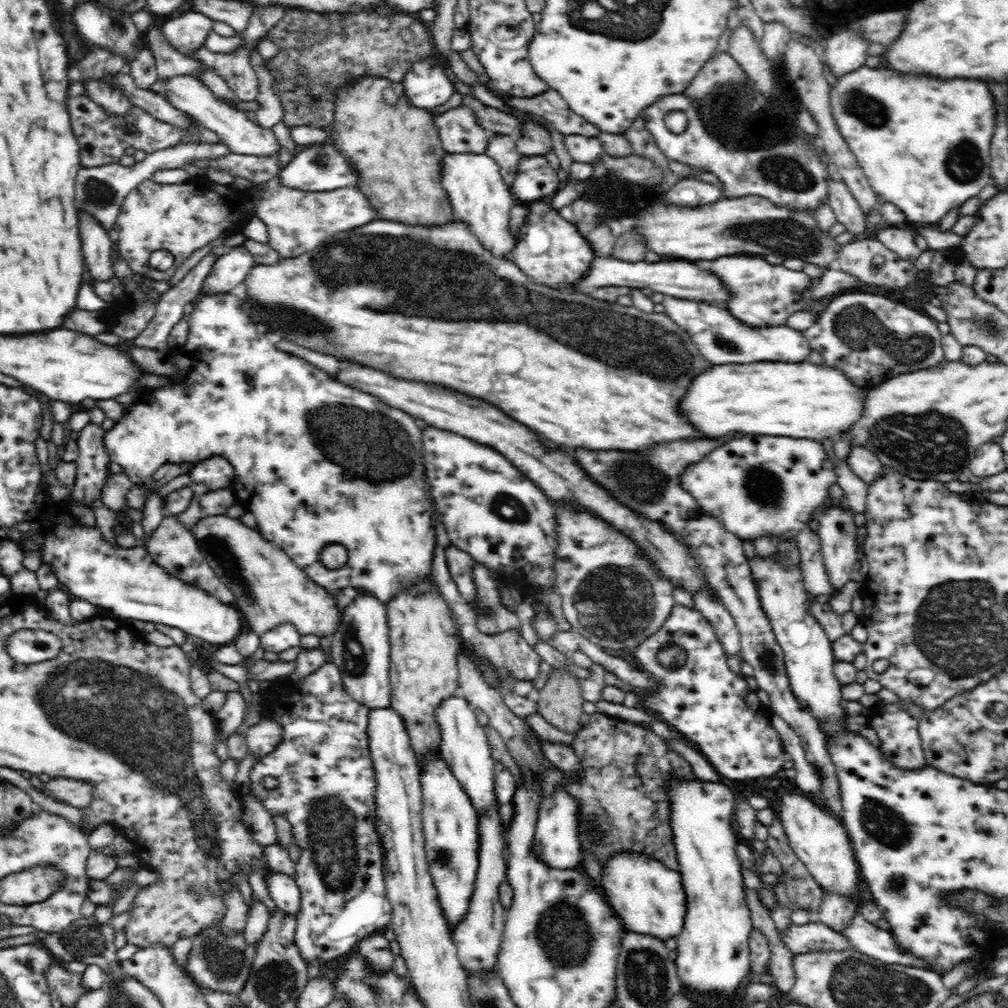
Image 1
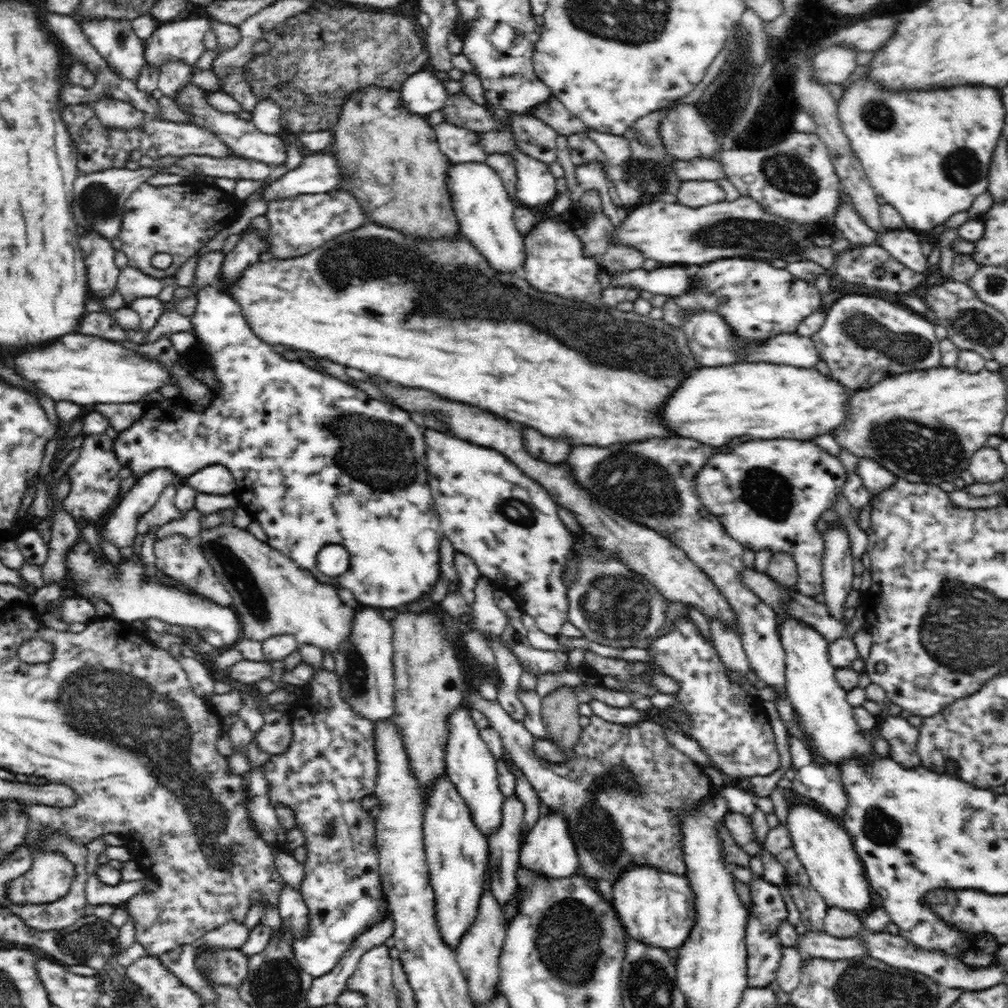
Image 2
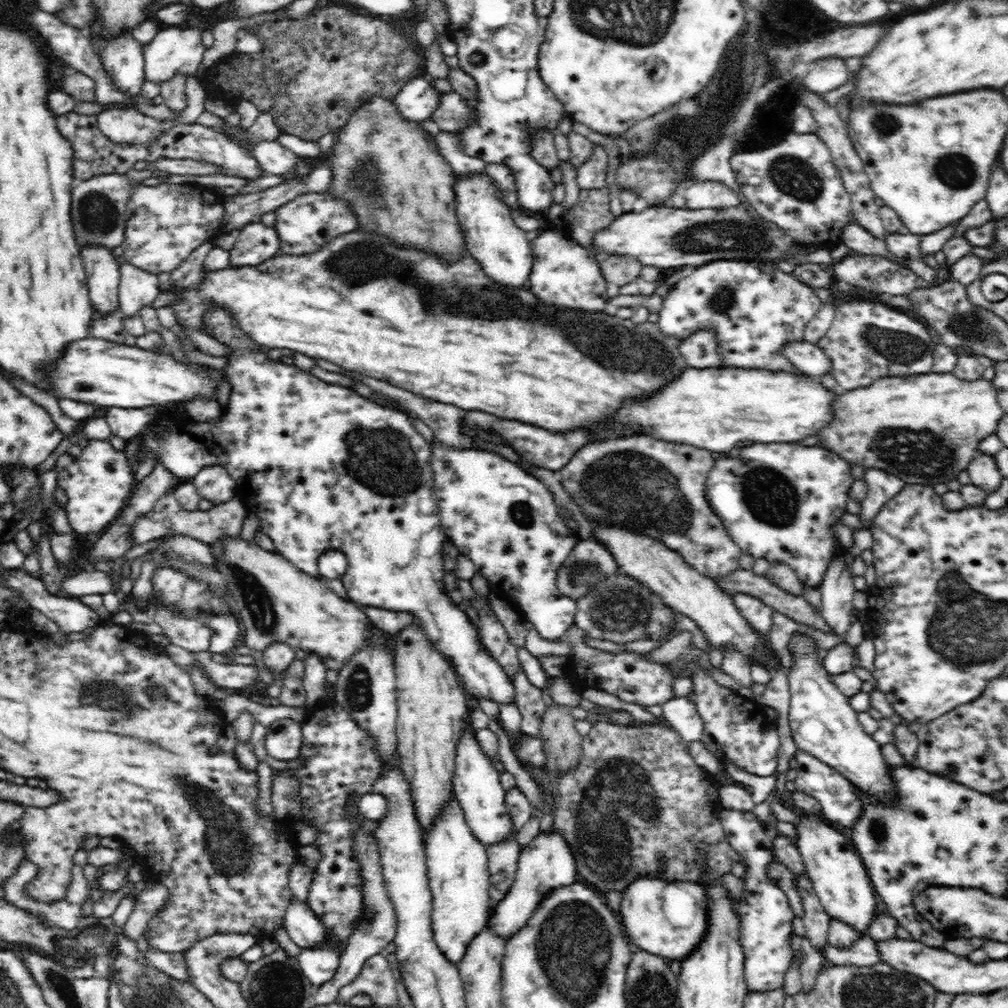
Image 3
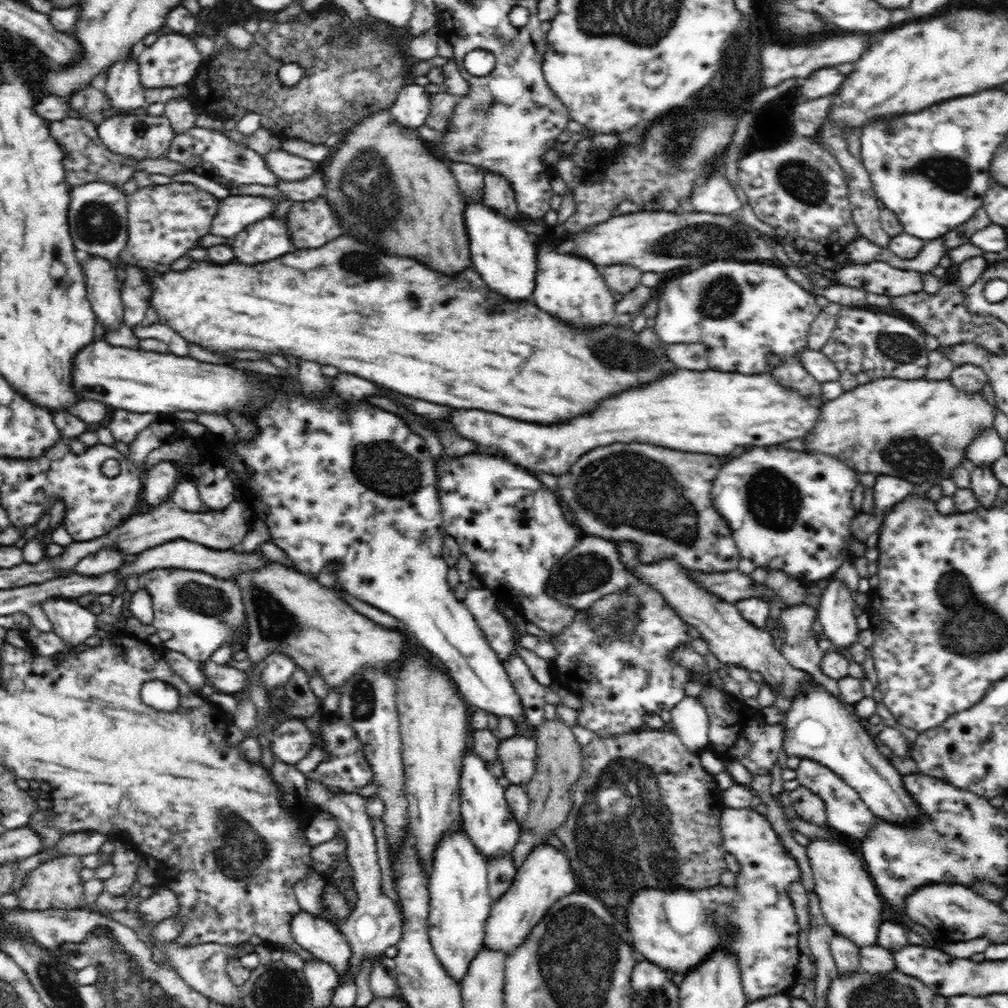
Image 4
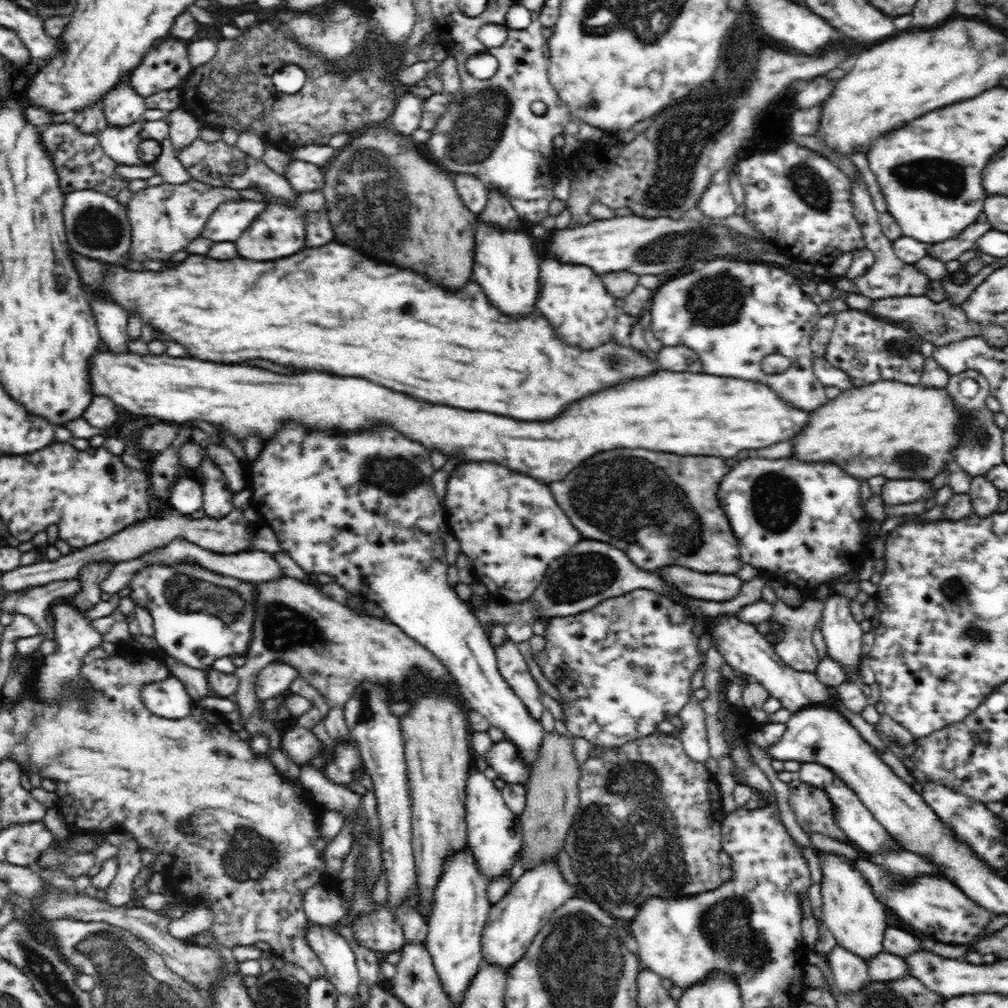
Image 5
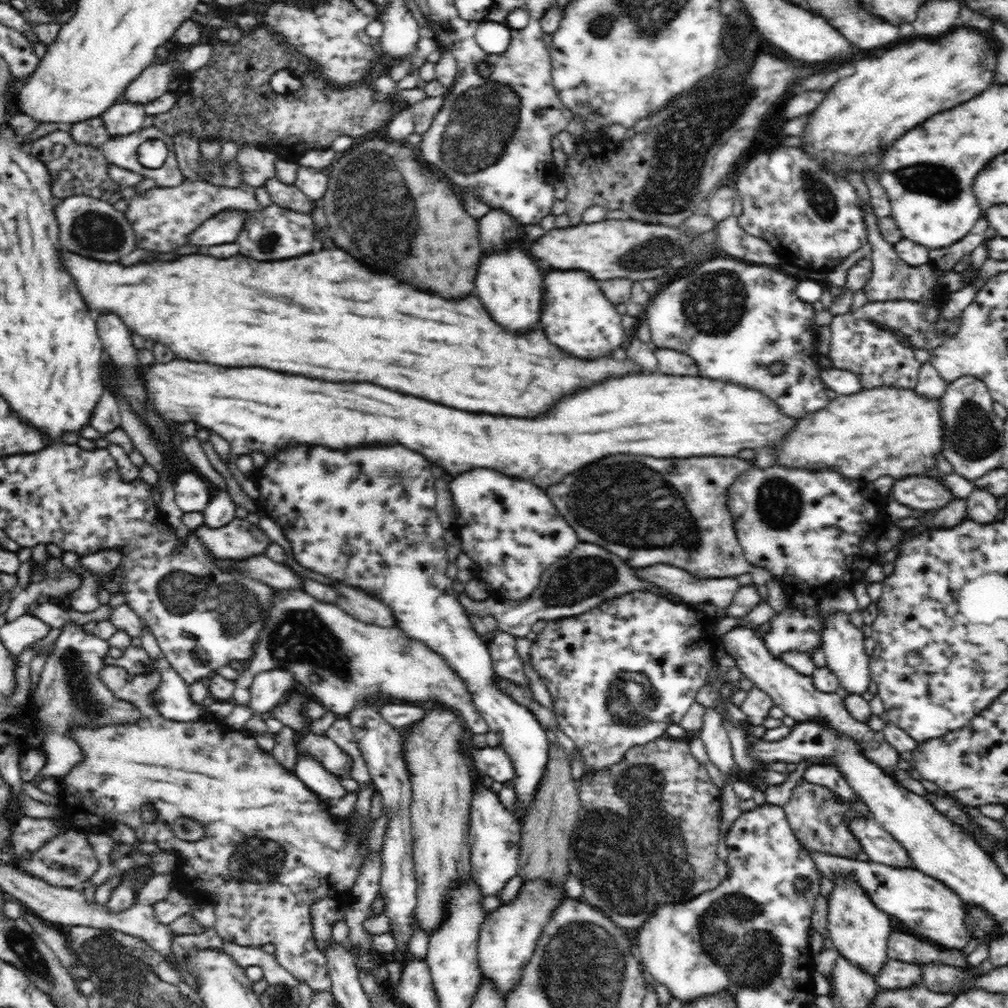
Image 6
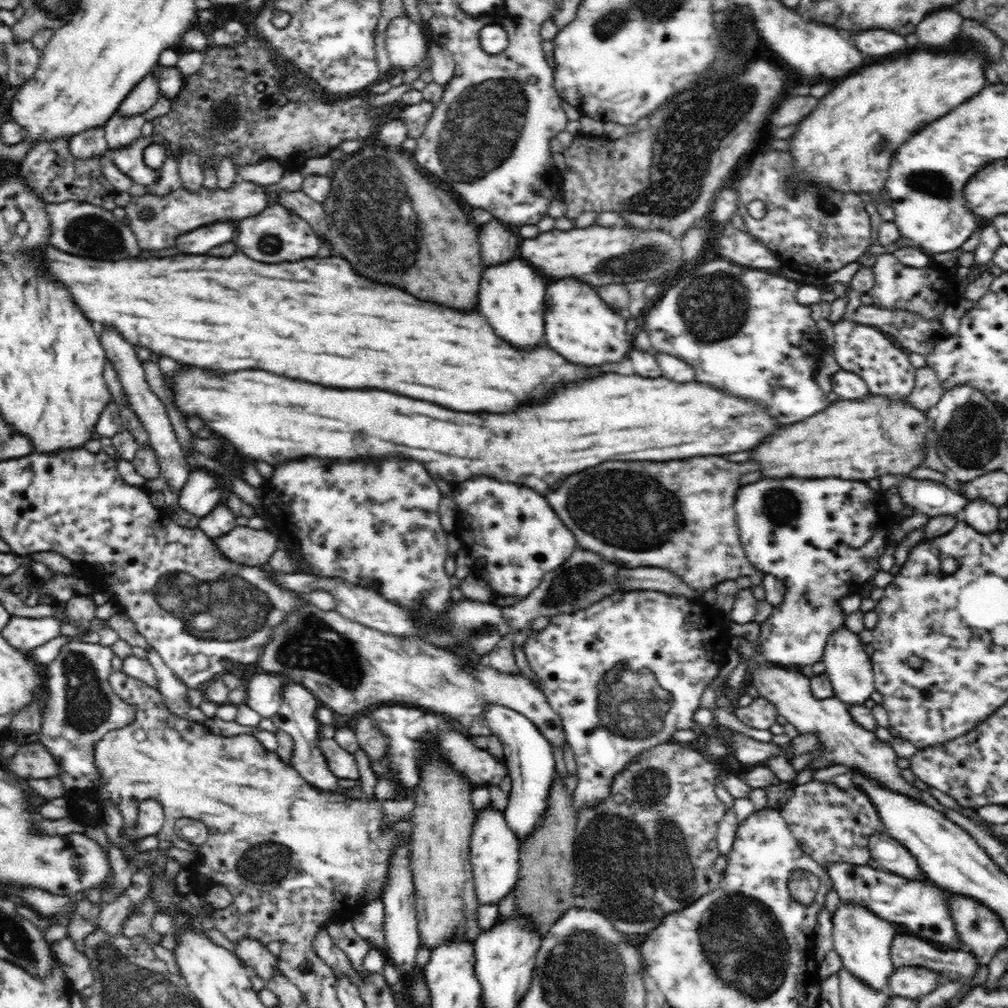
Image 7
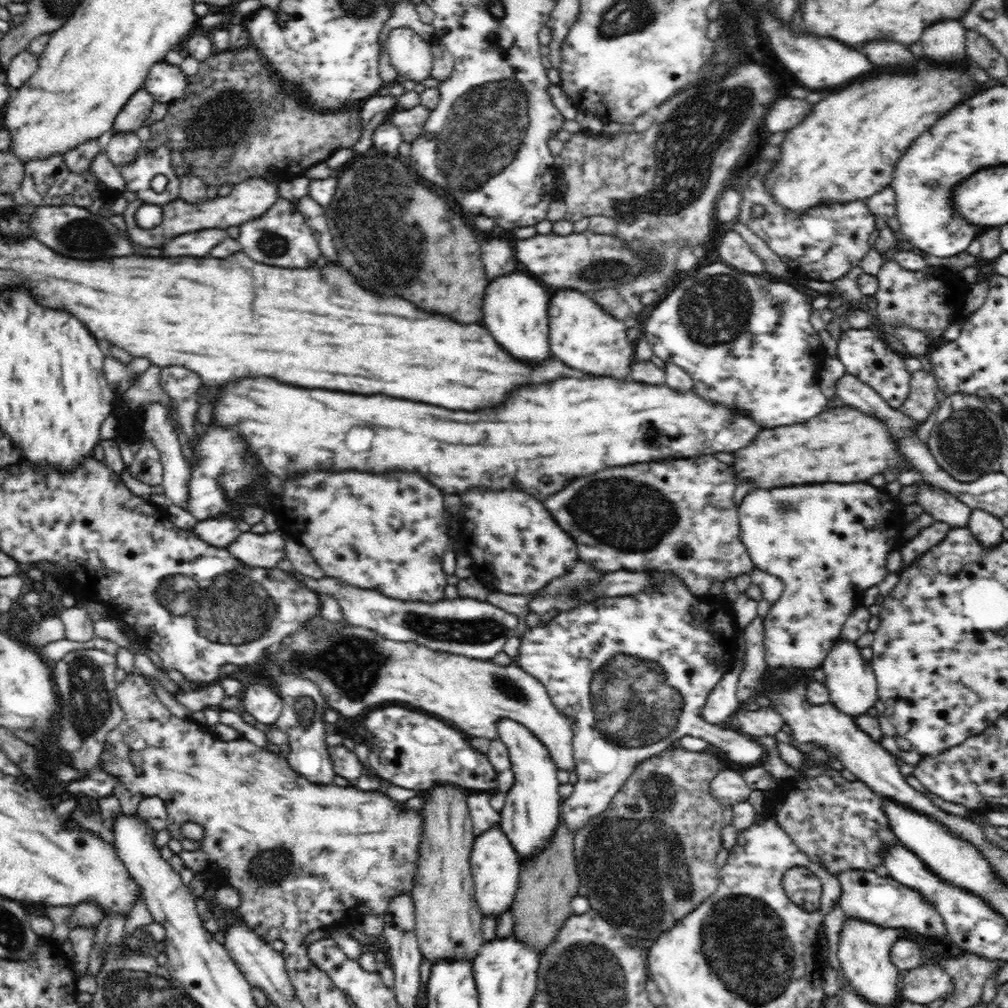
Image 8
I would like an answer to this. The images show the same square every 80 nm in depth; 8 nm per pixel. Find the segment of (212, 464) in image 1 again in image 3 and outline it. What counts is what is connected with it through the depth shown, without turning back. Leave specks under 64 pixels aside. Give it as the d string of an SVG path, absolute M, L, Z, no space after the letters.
M212 465L202 467L202 470L192 477L192 485L197 488L198 494L204 500L209 500L212 504L222 504L237 496L237 484L232 476L225 470L223 466Z

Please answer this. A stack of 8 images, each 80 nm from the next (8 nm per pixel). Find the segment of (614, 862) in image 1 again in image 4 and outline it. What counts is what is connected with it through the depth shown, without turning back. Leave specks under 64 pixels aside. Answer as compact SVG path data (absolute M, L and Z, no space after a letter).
M728 808L719 817L719 828L723 847L736 857L740 864L736 884L733 887L722 885L690 890L640 890L634 894L630 904L626 906L627 930L633 938L633 947L640 951L646 960L654 962L660 968L678 974L688 974L698 964L706 961L718 948L730 950L738 959L741 972L741 983L747 1002L768 998L776 994L788 994L794 986L794 978L798 975L796 964L800 960L801 949L798 947L800 925L792 905L788 886L792 882L800 882L800 867L790 851L782 845L776 830L756 810L748 808Z

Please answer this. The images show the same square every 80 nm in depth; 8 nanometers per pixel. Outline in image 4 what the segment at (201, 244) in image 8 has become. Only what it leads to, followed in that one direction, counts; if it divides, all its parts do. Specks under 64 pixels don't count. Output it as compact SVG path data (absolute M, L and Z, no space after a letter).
M231 196L220 199L218 214L212 222L214 236L229 240L234 239L249 225L255 224L264 217L276 212L277 200L262 196Z

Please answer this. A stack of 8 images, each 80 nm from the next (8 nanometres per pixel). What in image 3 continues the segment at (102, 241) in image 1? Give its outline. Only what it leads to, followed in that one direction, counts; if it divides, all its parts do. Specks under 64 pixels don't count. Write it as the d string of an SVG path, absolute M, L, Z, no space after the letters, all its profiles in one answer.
M106 247L81 248L89 297L97 315L100 316L108 316L118 310L120 266L116 255L117 252Z

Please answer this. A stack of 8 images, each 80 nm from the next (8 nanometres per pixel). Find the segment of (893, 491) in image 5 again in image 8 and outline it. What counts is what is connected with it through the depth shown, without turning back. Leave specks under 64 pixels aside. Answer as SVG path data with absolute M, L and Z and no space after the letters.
M922 483L918 484L919 491L917 493L917 504L923 506L926 513L931 514L936 521L947 522L951 528L960 528L960 526L968 527L968 518L970 518L971 508L968 508L967 504L964 504L954 498L952 494L948 494L941 488L930 486Z

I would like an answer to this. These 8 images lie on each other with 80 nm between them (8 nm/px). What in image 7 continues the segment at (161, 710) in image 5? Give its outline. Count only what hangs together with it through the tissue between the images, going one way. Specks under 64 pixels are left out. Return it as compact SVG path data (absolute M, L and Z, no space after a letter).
M155 648L146 651L147 659L156 672L158 679L158 691L163 698L163 704L169 709L169 712L176 714L183 720L190 720L203 724L206 716L198 707L192 706L188 698L188 688L174 675L166 663L161 659Z

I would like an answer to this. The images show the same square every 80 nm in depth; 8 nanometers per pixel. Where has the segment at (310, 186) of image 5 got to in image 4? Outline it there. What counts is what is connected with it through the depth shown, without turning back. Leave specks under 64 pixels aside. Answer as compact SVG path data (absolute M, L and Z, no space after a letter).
M283 149L270 150L266 156L262 156L262 159L281 182L296 182L296 180L308 178L316 170L312 161L290 154Z

